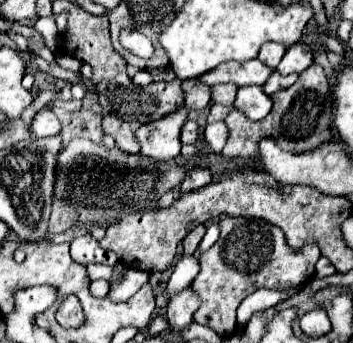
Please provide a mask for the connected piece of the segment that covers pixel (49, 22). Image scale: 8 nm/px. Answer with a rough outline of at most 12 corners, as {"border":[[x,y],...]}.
{"border":[[40,17],[34,27],[55,53],[59,32],[54,17]]}

